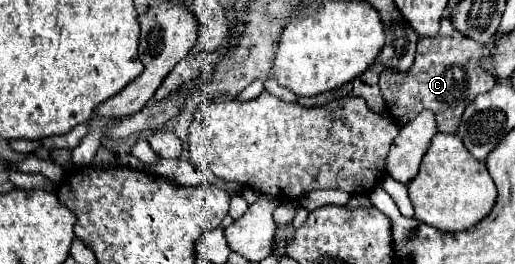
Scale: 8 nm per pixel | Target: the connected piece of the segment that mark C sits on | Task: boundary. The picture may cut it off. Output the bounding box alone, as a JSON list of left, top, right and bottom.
[379,17,495,133]

